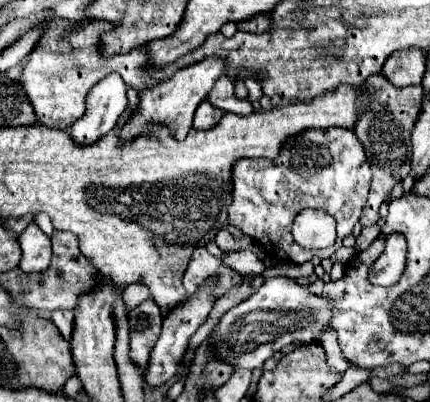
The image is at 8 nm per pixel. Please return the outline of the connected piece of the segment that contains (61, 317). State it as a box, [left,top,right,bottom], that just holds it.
[51,310,73,340]

